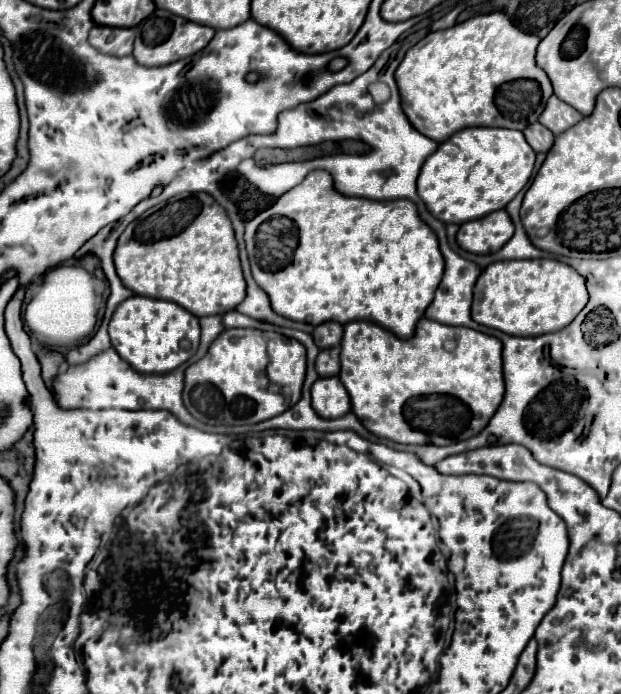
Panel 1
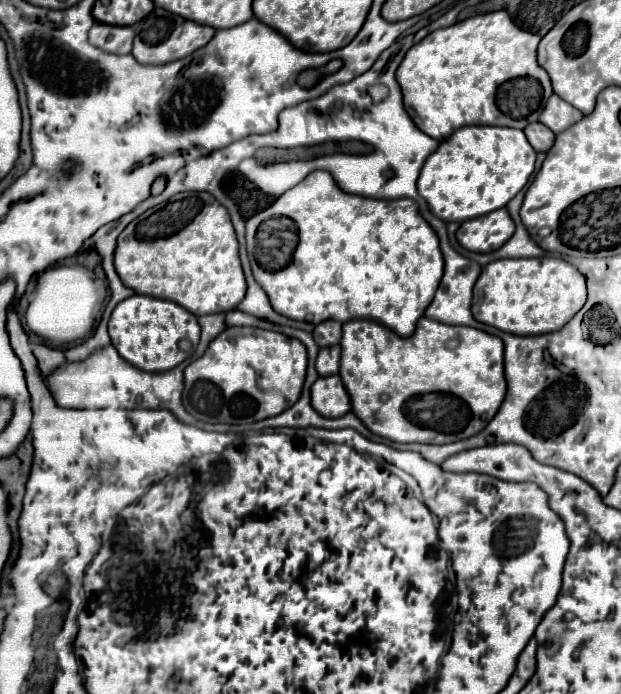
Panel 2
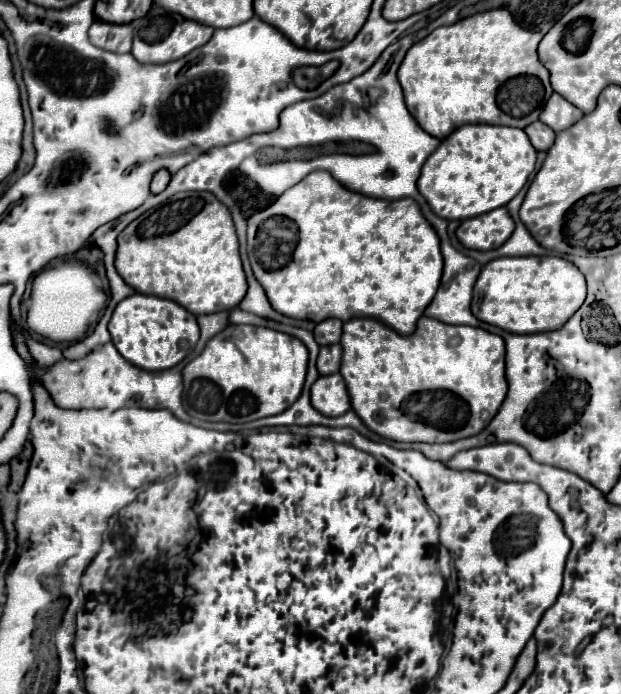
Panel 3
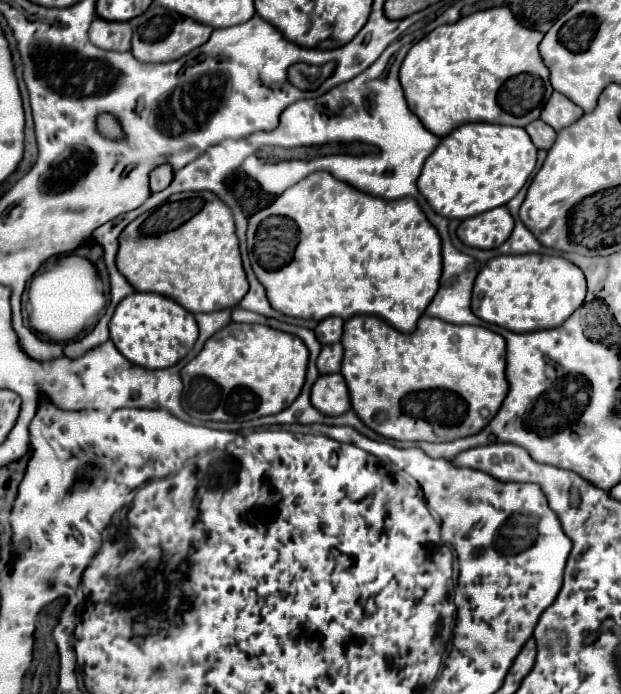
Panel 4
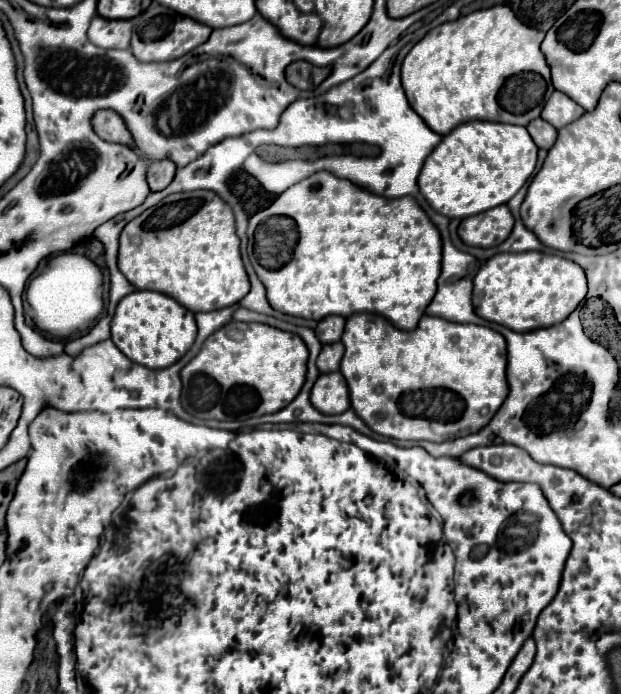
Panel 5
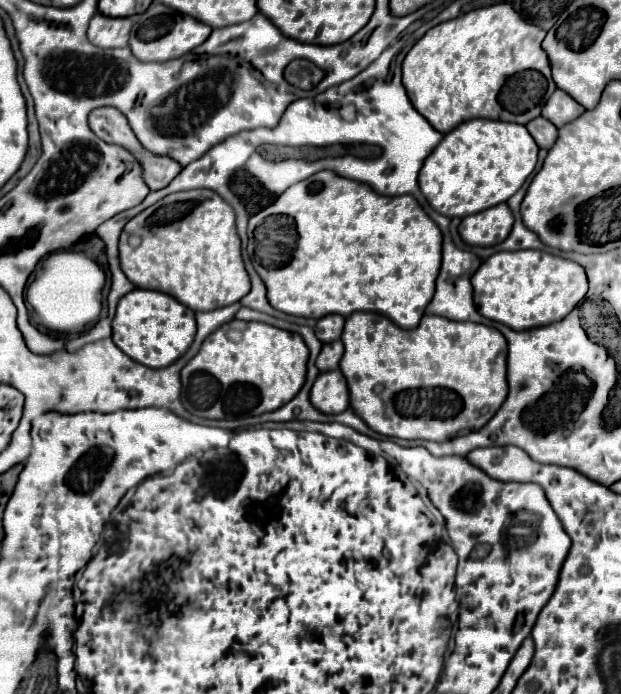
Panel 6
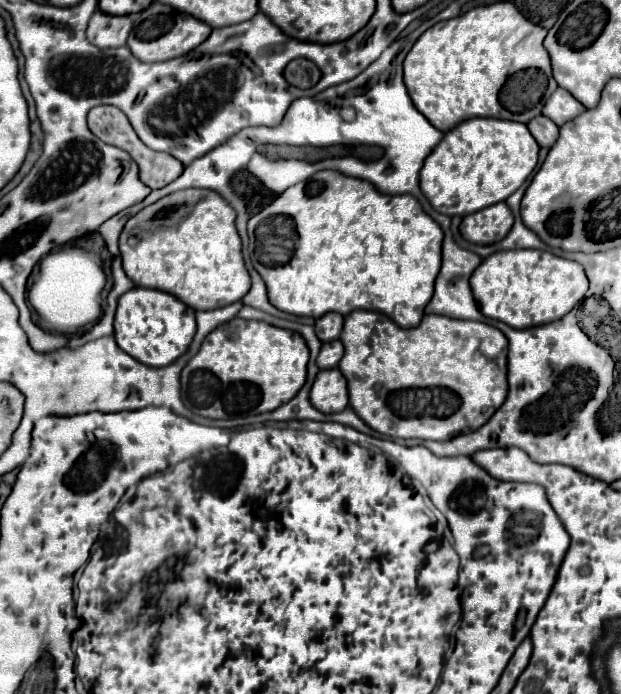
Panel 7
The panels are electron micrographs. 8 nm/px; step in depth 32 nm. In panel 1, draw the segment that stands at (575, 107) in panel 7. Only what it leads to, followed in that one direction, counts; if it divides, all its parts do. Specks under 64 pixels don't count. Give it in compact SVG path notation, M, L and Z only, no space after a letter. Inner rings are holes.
M550 96L544 112L540 114L540 124L544 124L554 136L558 136L560 132L572 128L574 124L578 124L582 120L582 114L578 110L574 110L572 106L568 106L566 102L562 102L556 96Z

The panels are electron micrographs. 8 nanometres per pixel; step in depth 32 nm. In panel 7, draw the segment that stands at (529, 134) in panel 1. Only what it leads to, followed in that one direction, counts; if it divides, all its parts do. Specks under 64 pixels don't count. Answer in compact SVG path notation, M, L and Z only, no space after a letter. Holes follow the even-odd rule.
M542 114L528 122L528 130L534 136L534 140L538 142L538 146L542 146L542 148L552 148L554 140L558 138L558 126Z

